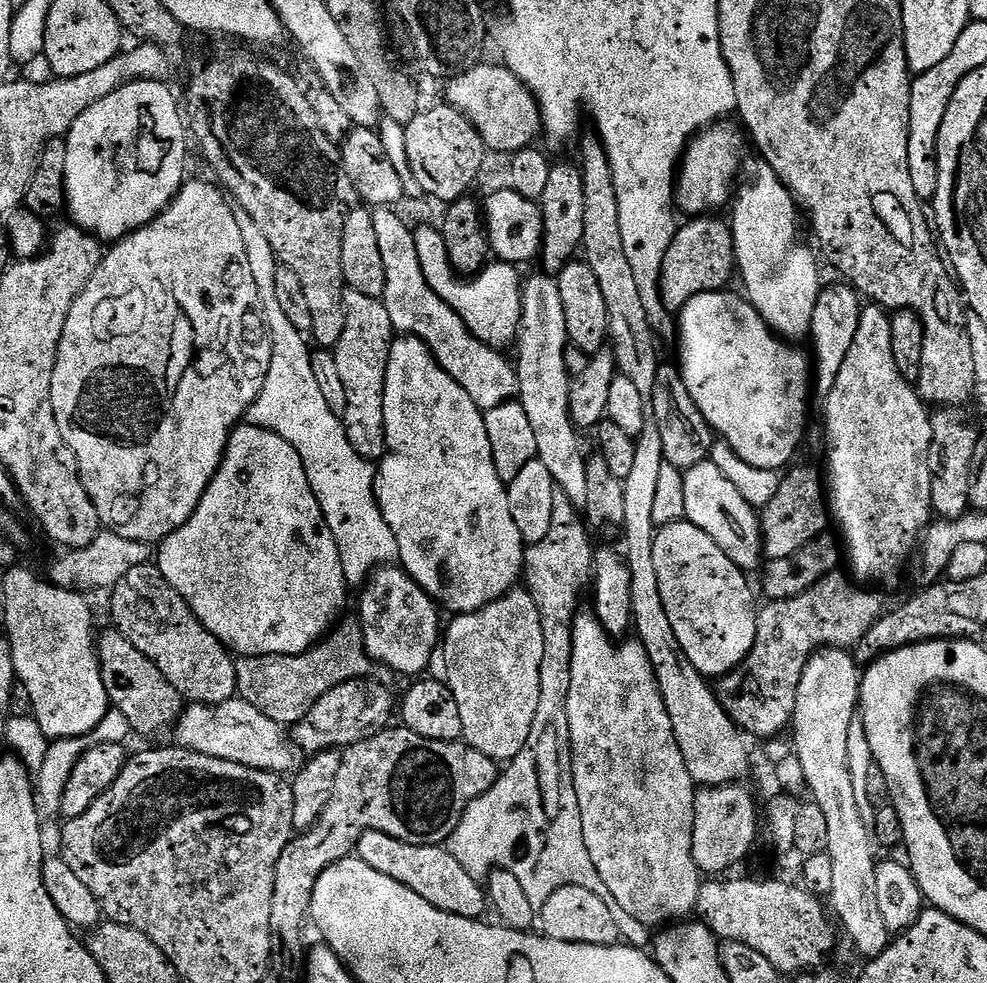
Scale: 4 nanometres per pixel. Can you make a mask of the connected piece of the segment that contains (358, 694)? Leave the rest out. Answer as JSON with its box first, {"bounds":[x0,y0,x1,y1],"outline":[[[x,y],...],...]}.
{"bounds":[290,678,397,757],"outline":[[[373,678],[342,682],[342,686],[334,686],[302,718],[297,724],[291,725],[290,743],[293,749],[301,753],[308,752],[309,757],[320,752],[343,750],[358,742],[366,742],[393,723],[392,712],[397,711],[397,701],[392,701],[392,692],[384,684]]]}

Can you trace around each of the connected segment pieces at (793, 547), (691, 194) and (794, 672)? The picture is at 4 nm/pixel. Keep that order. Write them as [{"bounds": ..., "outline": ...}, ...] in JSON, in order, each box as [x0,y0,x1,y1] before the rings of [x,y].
[{"bounds":[759,466,830,560],"outline":[[[792,466],[787,469],[780,477],[780,485],[774,493],[774,498],[759,513],[760,533],[764,539],[764,554],[768,560],[774,558],[788,558],[809,544],[811,540],[818,536],[825,535],[827,524],[830,524],[830,508],[826,503],[826,484],[822,479],[822,472],[816,468],[796,468]]]},{"bounds":[674,122,742,214],"outline":[[[717,122],[703,129],[684,149],[684,159],[674,184],[674,200],[681,213],[712,214],[717,211],[715,208],[722,207],[724,203],[725,207],[733,199],[736,172],[738,176],[742,160],[736,157],[736,128],[728,123]]]},{"bounds":[714,572,886,737],"outline":[[[831,572],[810,586],[806,594],[798,594],[798,598],[773,600],[759,609],[756,641],[750,654],[733,672],[719,677],[714,684],[720,705],[741,733],[749,737],[779,737],[783,733],[780,731],[791,725],[798,682],[802,682],[802,670],[806,670],[812,655],[821,648],[855,649],[866,630],[884,615],[886,605],[876,593],[879,591],[864,586],[852,588],[853,581],[842,572]]]}]

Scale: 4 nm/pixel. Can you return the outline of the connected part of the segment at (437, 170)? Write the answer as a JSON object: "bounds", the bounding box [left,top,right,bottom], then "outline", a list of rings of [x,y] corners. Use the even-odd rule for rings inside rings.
{"bounds":[404,102,486,202],"outline":[[[441,102],[437,108],[425,107],[404,125],[404,130],[409,166],[425,197],[451,202],[473,191],[472,183],[484,168],[486,149],[478,130],[474,130],[471,122],[457,108],[447,102]]]}

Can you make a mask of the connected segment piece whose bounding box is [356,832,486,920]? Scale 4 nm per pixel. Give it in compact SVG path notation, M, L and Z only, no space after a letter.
M367 832L356 843L358 859L366 862L366 866L374 866L378 874L386 874L386 878L394 878L394 882L402 882L414 894L426 898L430 906L438 906L438 910L446 910L450 914L458 914L471 920L481 919L486 912L486 892L483 887L462 870L462 862L454 858L447 847L431 844L430 846L414 846L402 842L398 838L390 838L390 834Z

